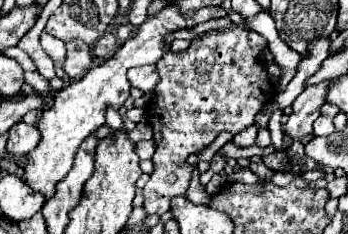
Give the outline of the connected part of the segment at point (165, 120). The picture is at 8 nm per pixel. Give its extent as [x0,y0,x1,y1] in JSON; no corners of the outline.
[144,23,276,215]

